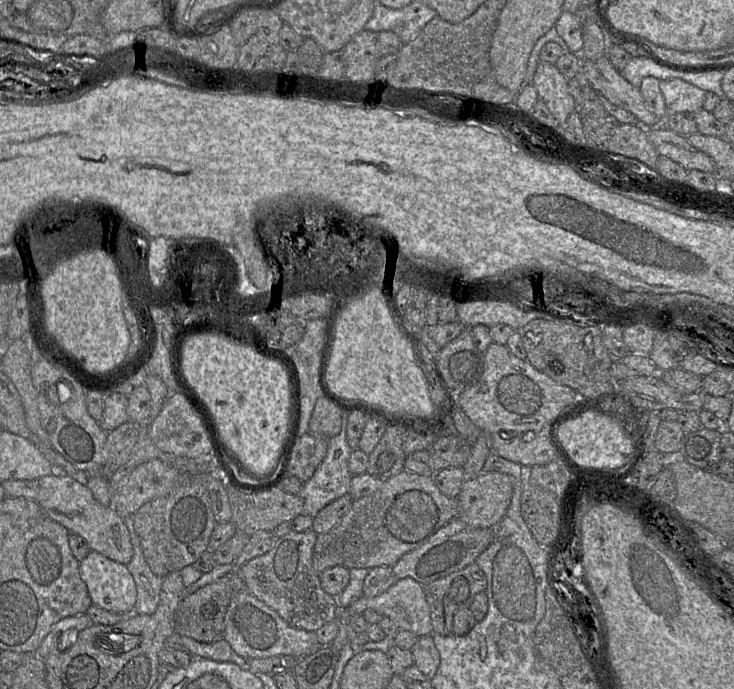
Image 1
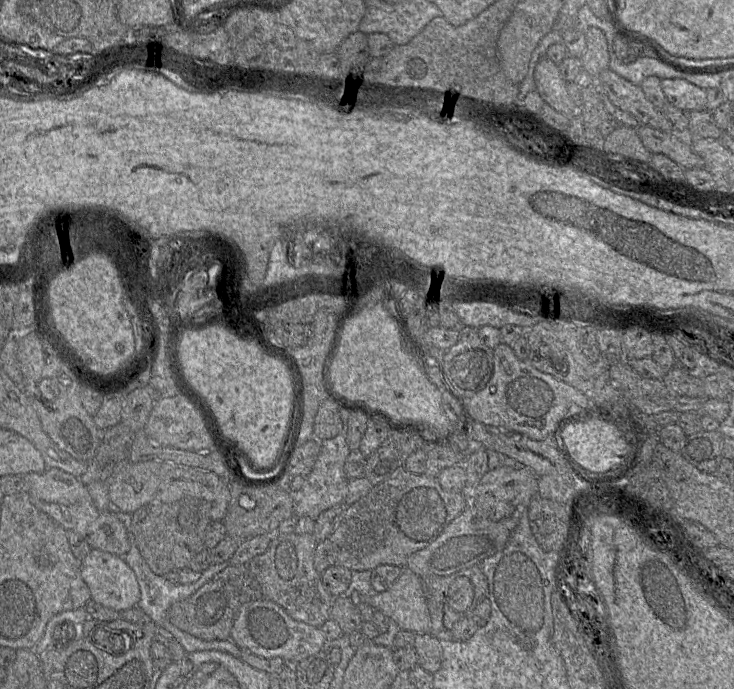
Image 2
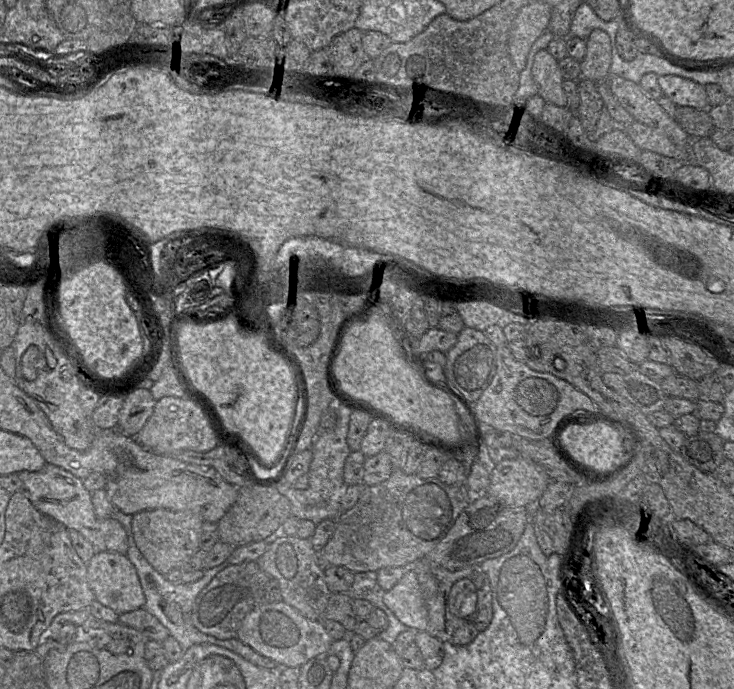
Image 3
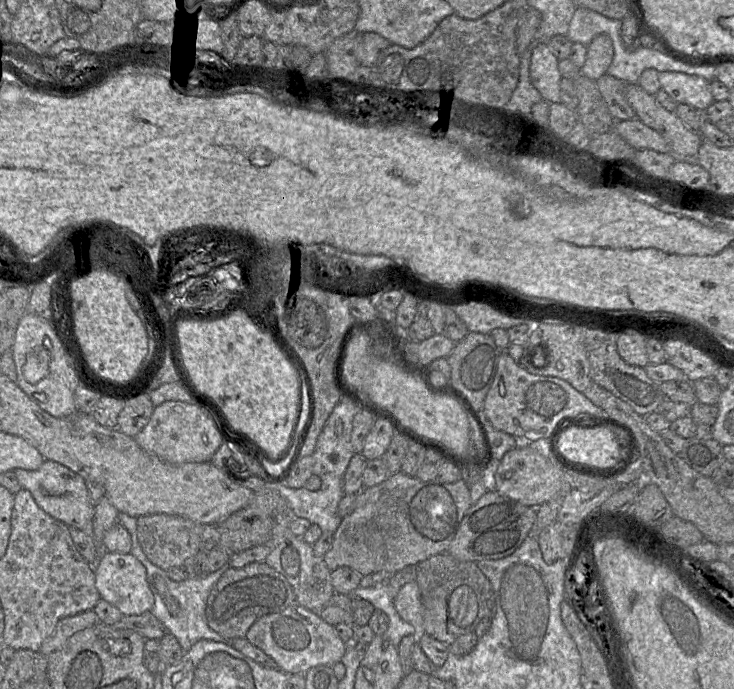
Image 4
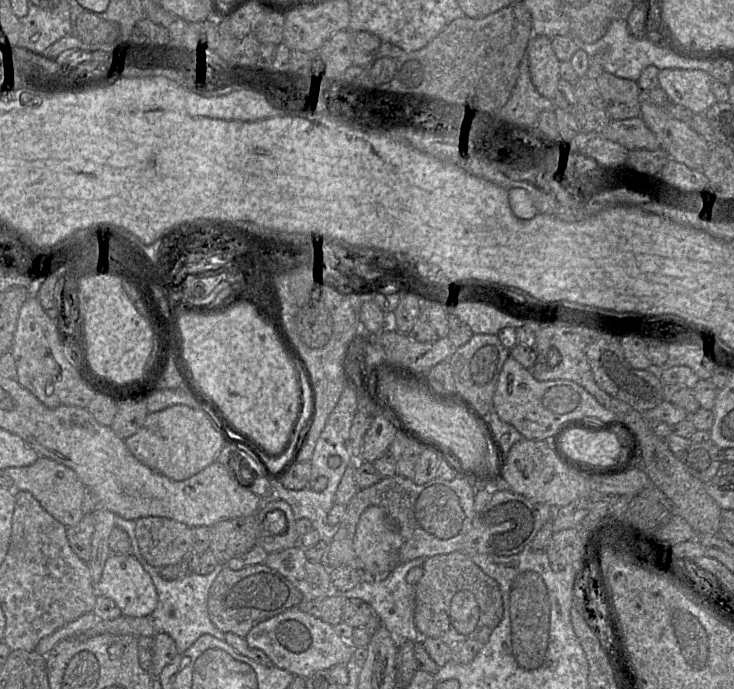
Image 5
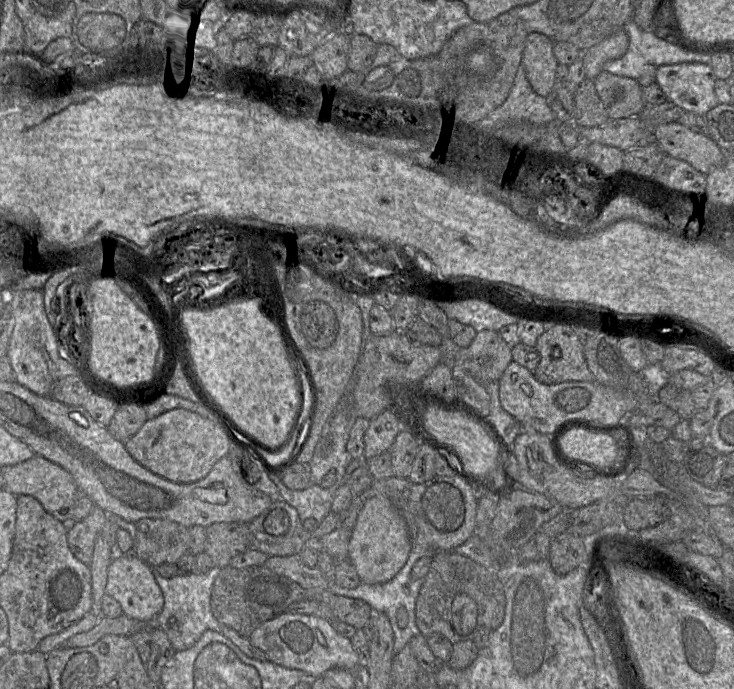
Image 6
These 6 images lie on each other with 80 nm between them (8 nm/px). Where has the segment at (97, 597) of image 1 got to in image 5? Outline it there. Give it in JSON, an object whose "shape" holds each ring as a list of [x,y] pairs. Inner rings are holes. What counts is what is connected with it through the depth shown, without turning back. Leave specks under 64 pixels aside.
{"shape":[[[131,553],[109,556],[96,591],[99,595],[113,600],[124,616],[149,616],[158,605],[158,594],[151,576]]]}

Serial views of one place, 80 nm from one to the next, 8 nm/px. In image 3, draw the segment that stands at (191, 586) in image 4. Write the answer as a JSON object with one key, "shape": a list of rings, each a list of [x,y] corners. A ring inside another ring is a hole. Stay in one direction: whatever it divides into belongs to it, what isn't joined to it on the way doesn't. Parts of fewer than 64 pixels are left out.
{"shape":[[[114,511],[112,517],[121,523],[127,533],[128,551],[126,556],[137,570],[141,587],[146,599],[143,609],[155,616],[160,623],[169,630],[170,635],[178,641],[184,652],[194,645],[207,643],[226,648],[235,653],[235,651],[233,651],[233,646],[234,643],[236,643],[236,638],[220,640],[200,632],[192,625],[182,625],[184,624],[182,613],[188,613],[191,611],[197,595],[220,571],[228,567],[230,564],[225,561],[221,565],[205,570],[202,578],[195,582],[172,583],[166,579],[166,576],[157,572],[137,548],[132,534],[133,515],[127,515],[121,511]]]}

